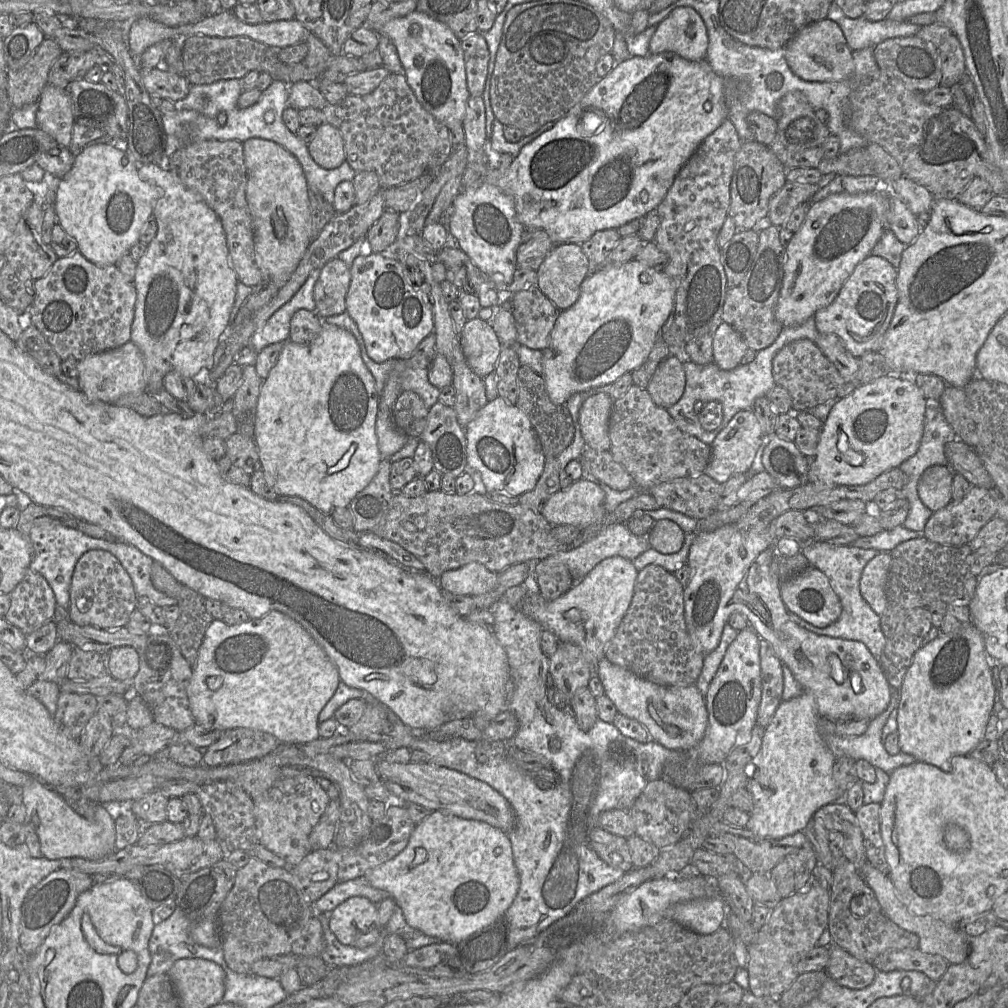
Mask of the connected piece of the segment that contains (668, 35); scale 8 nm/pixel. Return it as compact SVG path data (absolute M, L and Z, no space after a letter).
M690 6L674 9L656 28L649 54L672 52L691 61L706 59L708 32L701 15Z

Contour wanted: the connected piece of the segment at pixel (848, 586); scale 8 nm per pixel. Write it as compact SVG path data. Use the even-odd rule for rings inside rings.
M816 539L799 542L805 544L801 548L801 553L807 558L809 564L821 570L829 579L834 592L840 599L842 612L835 622L826 627L816 627L804 619L803 623L798 622L798 619L795 619L794 622L818 635L861 641L867 646L874 658L880 662L887 638L881 629L880 615L870 607L860 592L862 571L865 565L879 551L871 548L864 549L854 545L834 545Z

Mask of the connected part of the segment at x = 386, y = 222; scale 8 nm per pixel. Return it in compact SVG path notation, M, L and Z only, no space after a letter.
M386 210L371 226L366 237L374 253L387 251L398 238L401 228L401 215Z

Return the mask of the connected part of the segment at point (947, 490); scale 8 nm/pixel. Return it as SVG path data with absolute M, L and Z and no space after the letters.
M949 466L929 467L922 474L918 484L921 501L933 512L946 507L952 501L954 472Z

